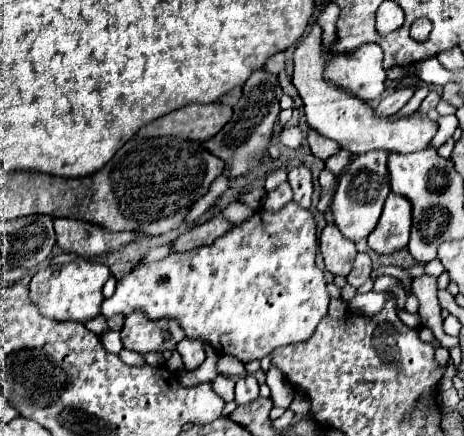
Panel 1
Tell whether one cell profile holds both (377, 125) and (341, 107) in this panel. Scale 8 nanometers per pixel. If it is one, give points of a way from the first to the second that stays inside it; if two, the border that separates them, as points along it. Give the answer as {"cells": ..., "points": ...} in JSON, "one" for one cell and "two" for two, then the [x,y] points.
{"cells":"one","points":[[359,130],[350,109]]}

